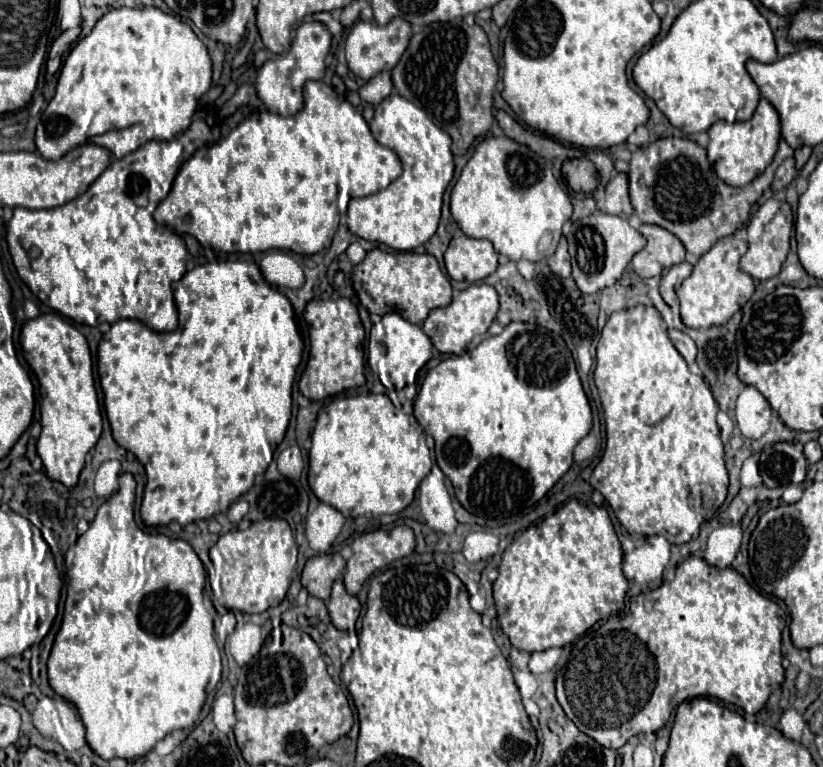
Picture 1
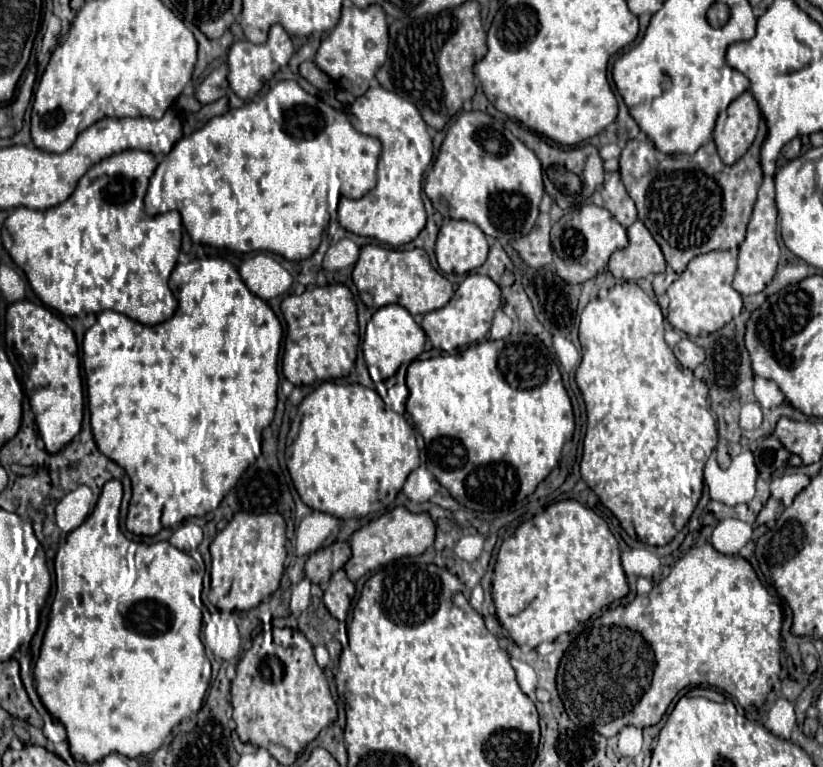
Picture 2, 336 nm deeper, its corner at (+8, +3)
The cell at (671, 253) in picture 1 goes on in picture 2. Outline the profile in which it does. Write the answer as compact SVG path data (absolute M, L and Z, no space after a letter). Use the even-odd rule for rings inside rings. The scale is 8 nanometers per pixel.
M642 221L628 227L628 241L628 247L612 253L608 261L608 271L616 279L638 281L652 273L666 271L664 255Z

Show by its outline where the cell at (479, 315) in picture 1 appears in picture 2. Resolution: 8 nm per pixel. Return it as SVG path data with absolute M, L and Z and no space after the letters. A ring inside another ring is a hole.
M470 273L462 281L462 285L454 293L454 297L442 309L426 313L420 325L422 325L422 329L424 329L424 333L430 339L434 349L442 349L442 351L450 353L458 347L486 339L490 325L492 325L492 317L494 317L496 309L500 307L500 303L502 303L500 287L486 275Z

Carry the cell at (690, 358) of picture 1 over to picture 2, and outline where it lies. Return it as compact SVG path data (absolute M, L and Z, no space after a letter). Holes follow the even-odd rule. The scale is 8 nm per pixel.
M682 339L674 347L674 355L686 369L696 369L698 365L704 363L704 349L698 347L696 343L692 343L690 339Z

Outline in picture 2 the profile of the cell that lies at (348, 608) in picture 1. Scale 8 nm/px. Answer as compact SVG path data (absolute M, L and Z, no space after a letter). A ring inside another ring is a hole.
M344 569L336 571L324 591L324 603L332 613L332 617L336 617L338 621L344 621L350 611L352 597L354 597L354 583L346 577Z

